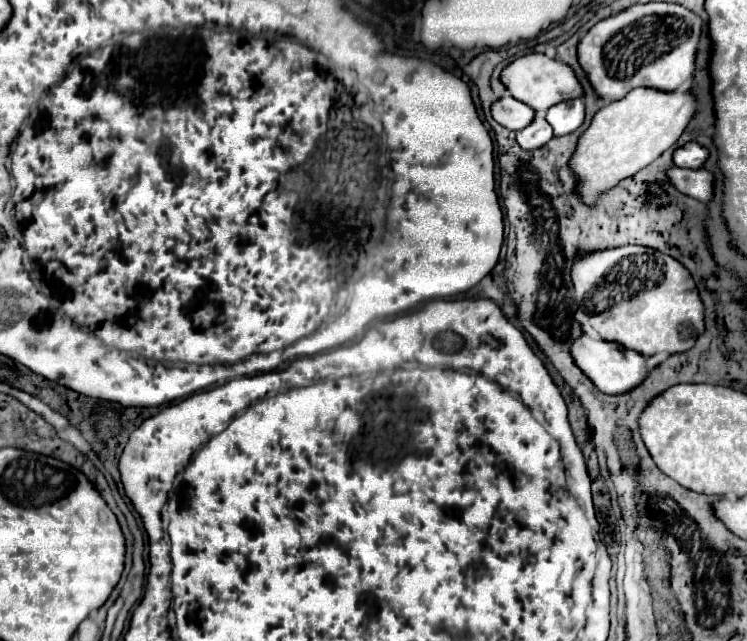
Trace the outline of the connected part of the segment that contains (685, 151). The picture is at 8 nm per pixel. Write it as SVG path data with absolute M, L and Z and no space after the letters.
M687 142L673 152L673 164L679 168L701 168L707 156L709 152L703 146L699 146L697 142Z

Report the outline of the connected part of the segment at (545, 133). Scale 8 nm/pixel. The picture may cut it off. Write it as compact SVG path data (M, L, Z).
M535 114L533 124L529 128L523 128L517 132L517 142L521 148L531 150L531 148L541 148L545 142L549 142L553 136L553 130L549 128L549 122L545 120L543 114Z

